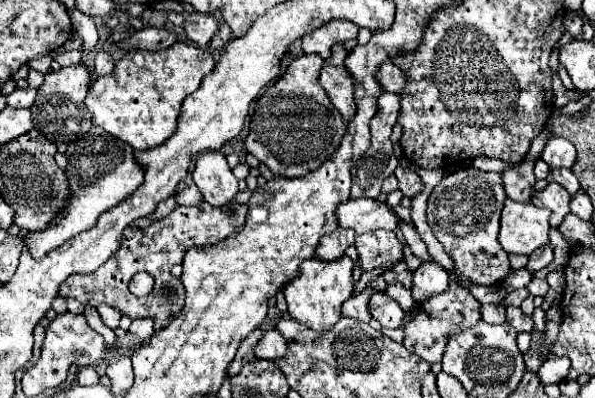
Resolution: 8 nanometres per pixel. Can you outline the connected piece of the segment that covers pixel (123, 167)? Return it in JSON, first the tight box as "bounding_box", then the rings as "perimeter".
{"bounding_box":[22,125,144,259],"perimeter":[[[92,125],[92,129],[84,137],[68,145],[66,157],[68,157],[68,165],[64,171],[68,177],[70,193],[64,199],[64,207],[52,219],[54,223],[50,223],[46,229],[30,231],[22,235],[22,245],[32,251],[34,259],[44,257],[48,251],[60,247],[66,239],[94,227],[94,223],[104,211],[128,199],[144,181],[144,165],[136,161],[134,149],[128,143],[108,135],[104,129],[96,125]]]}

